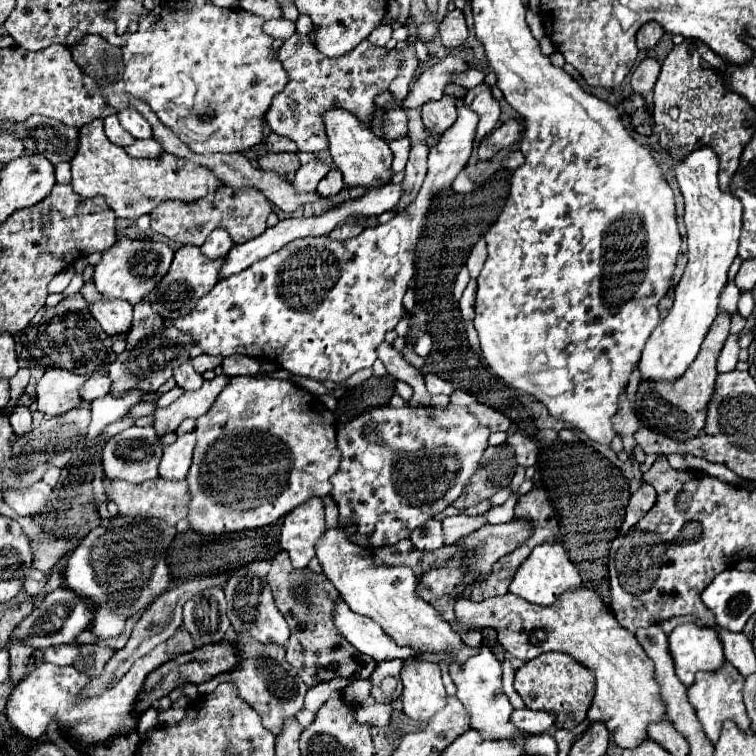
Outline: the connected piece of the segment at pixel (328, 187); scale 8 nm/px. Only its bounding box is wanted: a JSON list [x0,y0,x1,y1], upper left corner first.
[316,169,344,197]

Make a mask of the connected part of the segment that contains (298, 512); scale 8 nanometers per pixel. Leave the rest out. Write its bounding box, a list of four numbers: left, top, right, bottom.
[280,497,324,569]

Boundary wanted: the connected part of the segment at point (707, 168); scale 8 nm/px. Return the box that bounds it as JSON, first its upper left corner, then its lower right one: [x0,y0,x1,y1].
[640,145,742,381]

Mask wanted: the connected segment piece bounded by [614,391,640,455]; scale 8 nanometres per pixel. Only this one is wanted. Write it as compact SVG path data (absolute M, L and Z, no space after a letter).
M622 391L622 395L618 397L618 413L614 415L614 431L622 437L624 443L624 451L628 455L632 455L636 441L634 441L634 433L638 431L638 417L626 397L626 391Z

